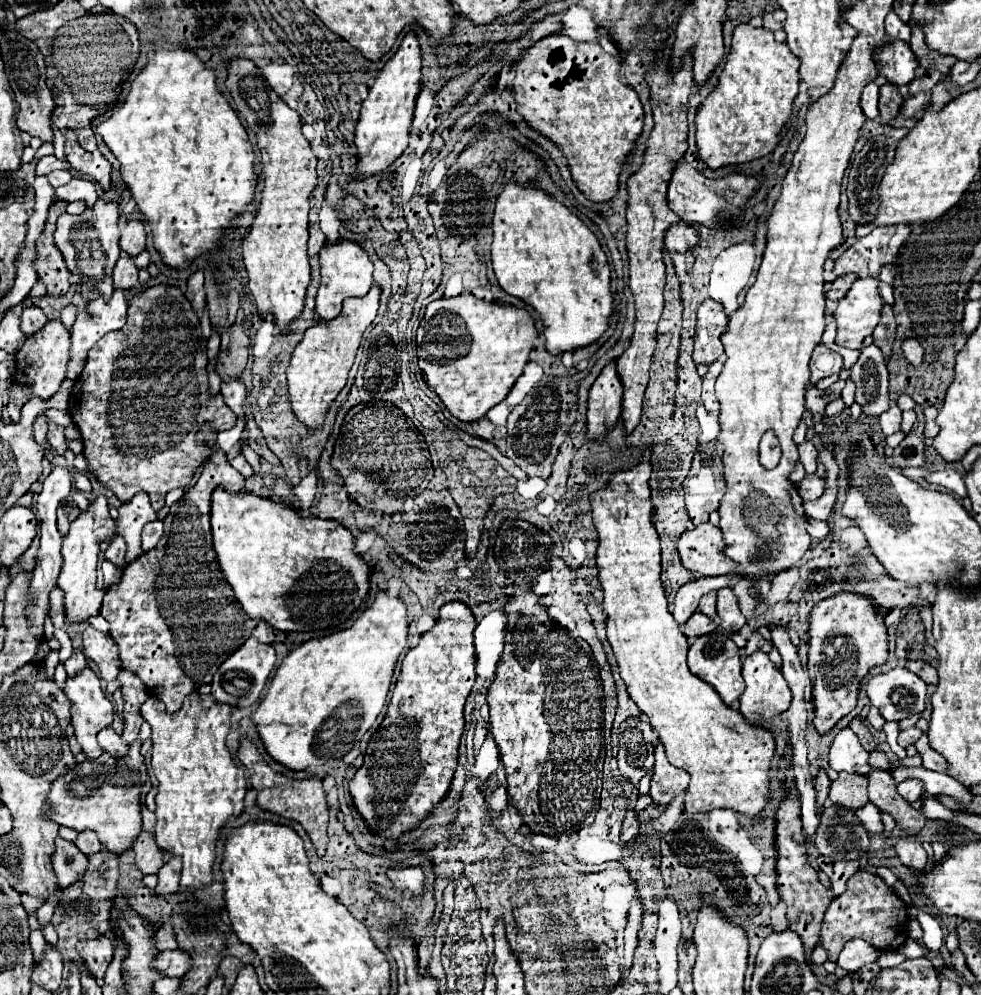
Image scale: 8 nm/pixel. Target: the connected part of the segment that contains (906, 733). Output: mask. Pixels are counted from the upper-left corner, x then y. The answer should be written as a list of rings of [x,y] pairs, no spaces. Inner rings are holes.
[[[914,725],[914,727],[908,727],[908,729],[904,729],[904,731],[900,731],[900,735],[898,735],[898,743],[902,745],[902,747],[908,747],[908,745],[914,745],[916,743],[916,739],[922,735],[922,731]]]

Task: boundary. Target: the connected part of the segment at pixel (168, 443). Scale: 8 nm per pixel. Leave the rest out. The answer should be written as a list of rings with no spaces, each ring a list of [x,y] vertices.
[[[154,285],[154,287],[148,287],[148,289],[140,289],[136,291],[130,299],[128,299],[128,321],[122,329],[118,331],[112,331],[112,333],[106,333],[90,351],[88,351],[88,359],[86,359],[86,367],[84,371],[78,375],[78,379],[74,381],[74,387],[72,387],[72,395],[70,395],[70,417],[74,421],[74,425],[80,429],[80,435],[82,435],[82,441],[84,441],[84,455],[88,459],[88,467],[90,471],[96,475],[96,479],[110,487],[112,493],[120,499],[120,501],[130,501],[134,497],[134,493],[138,491],[146,491],[150,495],[150,501],[152,501],[152,507],[158,511],[160,507],[164,507],[164,495],[170,491],[170,489],[176,489],[176,487],[188,487],[194,479],[194,473],[196,469],[208,459],[210,455],[210,449],[200,445],[196,441],[196,431],[198,431],[198,425],[202,425],[204,421],[210,421],[218,431],[226,431],[234,425],[234,411],[224,403],[224,397],[222,393],[216,393],[212,395],[208,391],[208,373],[206,373],[206,365],[208,365],[208,357],[206,357],[206,339],[202,335],[202,329],[200,329],[200,319],[192,307],[192,303],[186,299],[186,295],[180,291],[180,287],[174,287],[174,285]]]

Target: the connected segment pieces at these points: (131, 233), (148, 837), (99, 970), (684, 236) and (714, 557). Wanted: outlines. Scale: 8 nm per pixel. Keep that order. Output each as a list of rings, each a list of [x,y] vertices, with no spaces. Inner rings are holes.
[[[130,219],[124,223],[124,229],[120,229],[120,247],[128,255],[138,255],[146,245],[146,231],[144,223],[138,219]]]
[[[142,831],[140,837],[138,837],[138,841],[134,841],[132,849],[134,849],[134,853],[136,853],[136,865],[138,865],[138,869],[140,869],[144,875],[156,873],[156,871],[164,865],[164,861],[162,861],[164,849],[158,847],[156,837],[154,837],[152,833]]]
[[[104,935],[90,939],[90,941],[80,941],[78,953],[84,959],[84,965],[94,973],[94,977],[102,979],[112,961],[114,943],[112,943],[112,939],[104,937]]]
[[[684,221],[670,225],[664,233],[664,247],[668,251],[686,251],[686,249],[694,247],[694,243],[698,243],[696,227],[688,225]]]
[[[710,523],[684,531],[678,539],[678,555],[682,565],[696,575],[734,573],[734,561],[724,555],[722,531]]]

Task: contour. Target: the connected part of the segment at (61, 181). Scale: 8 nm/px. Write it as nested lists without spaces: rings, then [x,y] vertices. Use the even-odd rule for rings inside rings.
[[[52,171],[46,175],[46,179],[54,185],[54,187],[60,187],[60,185],[66,185],[70,179],[72,179],[72,173],[70,171]]]

